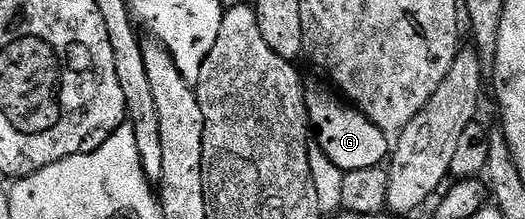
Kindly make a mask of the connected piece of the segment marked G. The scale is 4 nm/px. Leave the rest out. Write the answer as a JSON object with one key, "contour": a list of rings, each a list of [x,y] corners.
{"contour":[[[308,85],[306,91],[307,119],[311,121],[314,141],[323,149],[325,156],[329,156],[329,160],[333,160],[333,164],[337,164],[337,168],[344,172],[383,166],[392,153],[392,139],[384,130],[370,122],[360,110],[344,104],[334,89],[324,86]]]}

